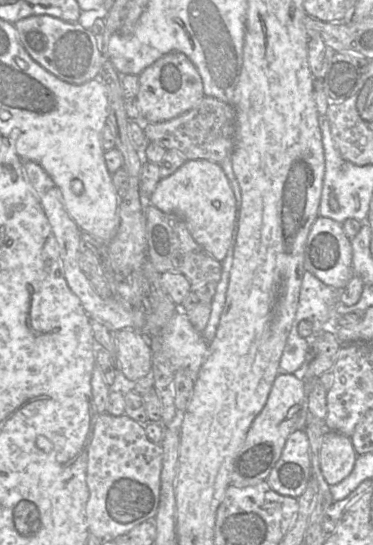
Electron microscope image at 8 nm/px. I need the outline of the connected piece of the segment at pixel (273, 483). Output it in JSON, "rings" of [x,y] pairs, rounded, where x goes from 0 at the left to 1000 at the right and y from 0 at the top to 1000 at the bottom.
{"rings":[[[815,789],[783,793],[713,884],[729,899],[799,914],[834,877],[828,807]]]}

